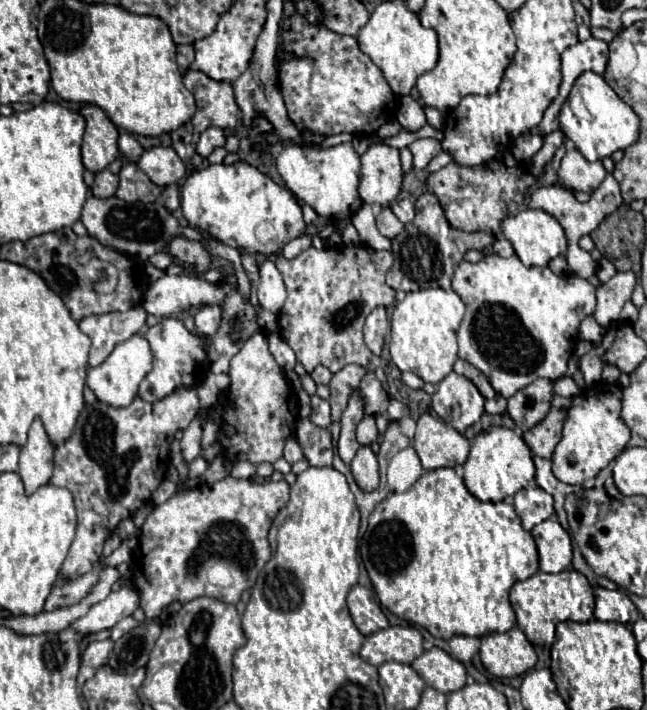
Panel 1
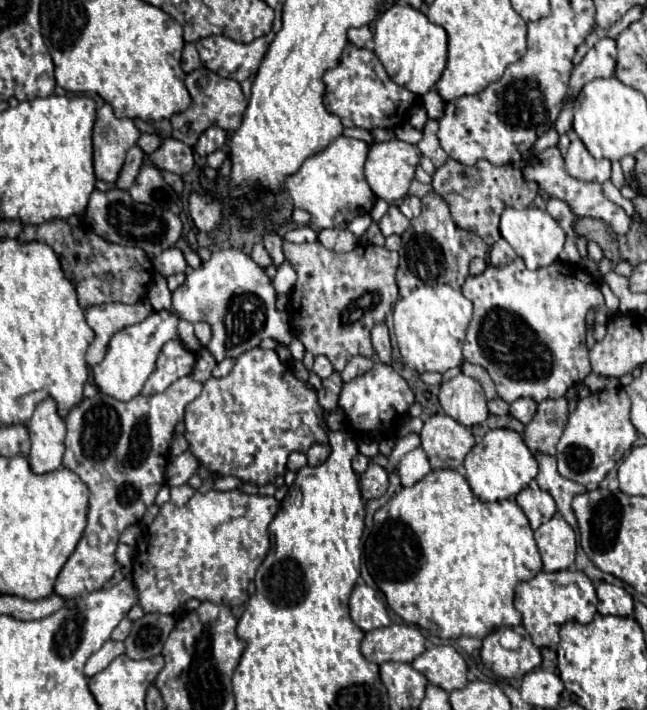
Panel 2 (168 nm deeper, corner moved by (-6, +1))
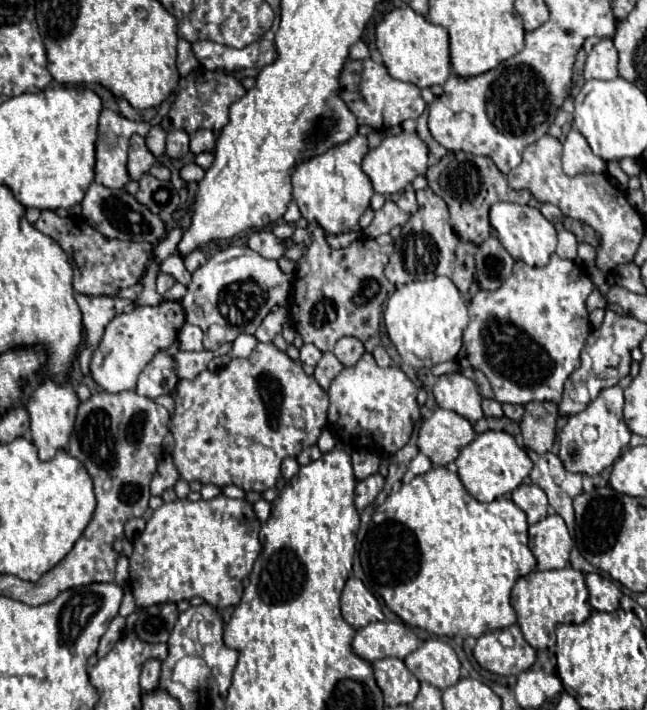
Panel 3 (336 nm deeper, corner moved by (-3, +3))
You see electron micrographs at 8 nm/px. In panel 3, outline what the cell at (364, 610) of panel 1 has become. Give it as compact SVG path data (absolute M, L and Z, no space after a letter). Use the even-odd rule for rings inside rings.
M349 577L345 583L345 589L341 593L341 613L343 619L355 629L385 619L377 599L357 577Z

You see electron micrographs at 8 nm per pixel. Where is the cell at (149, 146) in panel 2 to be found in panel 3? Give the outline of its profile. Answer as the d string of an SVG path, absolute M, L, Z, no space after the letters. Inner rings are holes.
M161 125L151 127L151 131L147 133L145 141L147 141L149 151L151 151L155 157L161 157L161 155L165 153L165 137L167 137L167 131L165 131Z

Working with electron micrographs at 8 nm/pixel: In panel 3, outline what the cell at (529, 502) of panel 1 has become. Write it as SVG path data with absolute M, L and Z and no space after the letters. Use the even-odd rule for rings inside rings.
M523 483L513 491L513 503L527 515L527 523L533 525L547 515L547 495L537 485Z

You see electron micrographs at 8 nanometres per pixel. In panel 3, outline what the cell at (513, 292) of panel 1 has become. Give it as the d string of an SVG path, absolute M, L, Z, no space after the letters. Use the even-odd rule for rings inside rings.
M551 255L545 267L529 267L523 261L513 265L511 277L501 285L501 289L489 293L479 291L471 299L469 325L463 333L463 349L459 353L461 367L475 367L489 379L495 399L499 403L525 405L529 401L551 401L559 403L563 395L563 385L567 377L579 367L581 351L591 333L589 313L585 309L585 299L593 291L593 283L587 273L571 259L561 259Z

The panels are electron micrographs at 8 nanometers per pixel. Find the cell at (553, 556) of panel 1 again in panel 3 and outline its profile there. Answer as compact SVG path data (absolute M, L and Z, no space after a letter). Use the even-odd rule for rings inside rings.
M549 515L529 527L529 549L537 559L539 571L563 569L569 561L571 537L559 515Z

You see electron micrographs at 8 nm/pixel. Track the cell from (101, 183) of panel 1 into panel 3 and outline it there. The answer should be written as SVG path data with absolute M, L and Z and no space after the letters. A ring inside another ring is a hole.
M133 135L131 143L129 143L129 175L131 179L139 179L143 173L149 171L149 167L155 163L155 155L147 149L145 139L141 135Z

